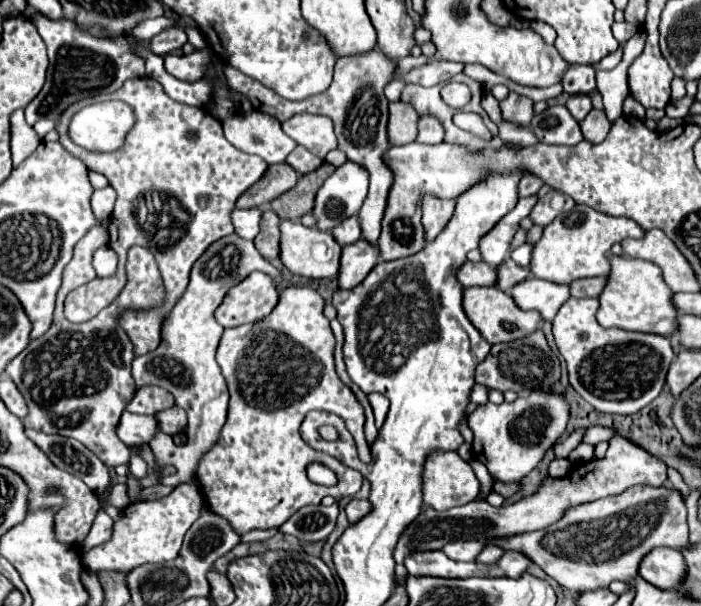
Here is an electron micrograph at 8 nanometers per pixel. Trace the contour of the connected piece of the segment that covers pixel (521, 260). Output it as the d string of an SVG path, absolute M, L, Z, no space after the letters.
M523 244L523 246L519 246L519 248L515 248L515 250L511 252L511 258L513 258L517 264L521 264L521 266L529 266L529 262L531 262L531 252L533 252L533 244Z

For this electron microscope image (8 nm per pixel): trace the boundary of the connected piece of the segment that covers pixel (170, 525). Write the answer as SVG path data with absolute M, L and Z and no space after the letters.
M191 484L177 486L169 496L147 500L147 502L133 502L125 508L121 518L115 522L113 538L107 542L92 548L82 555L85 568L94 572L129 572L135 566L147 563L163 563L165 560L173 560L179 556L179 550L183 543L183 536L189 530L189 526L200 516L203 505L201 494Z

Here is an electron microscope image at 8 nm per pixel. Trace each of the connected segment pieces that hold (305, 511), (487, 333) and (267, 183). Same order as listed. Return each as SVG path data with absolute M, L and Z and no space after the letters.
M337 504L333 506L303 506L299 508L279 530L283 534L291 534L299 538L301 542L317 542L325 540L331 530L335 528L339 508Z
M497 286L467 288L465 296L463 296L463 308L465 308L469 320L473 322L473 326L481 332L481 336L489 344L499 344L499 342L511 342L511 340L525 338L531 332L535 332L539 328L539 322L541 322L539 312L535 312L535 310L531 310L531 312L521 310L515 304L515 300L509 294L505 294L503 290L499 290Z
M275 164L269 166L267 172L263 174L263 178L259 182L255 182L239 200L237 200L237 208L255 208L255 206L265 206L271 200L275 200L277 196L285 194L287 190L291 190L299 180L297 170L293 170L291 166L287 168L287 164Z

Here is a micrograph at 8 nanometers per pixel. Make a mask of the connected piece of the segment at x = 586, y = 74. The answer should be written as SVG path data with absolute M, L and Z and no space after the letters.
M571 64L561 76L561 86L567 94L589 94L591 90L595 90L595 68Z

